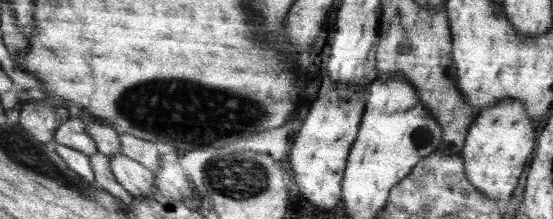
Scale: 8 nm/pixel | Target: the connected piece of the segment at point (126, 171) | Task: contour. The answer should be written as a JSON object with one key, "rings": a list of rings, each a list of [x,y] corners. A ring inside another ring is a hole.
{"rings":[[[121,152],[108,157],[118,184],[121,184],[133,197],[150,197],[150,194],[154,193],[156,190],[154,172]]]}

